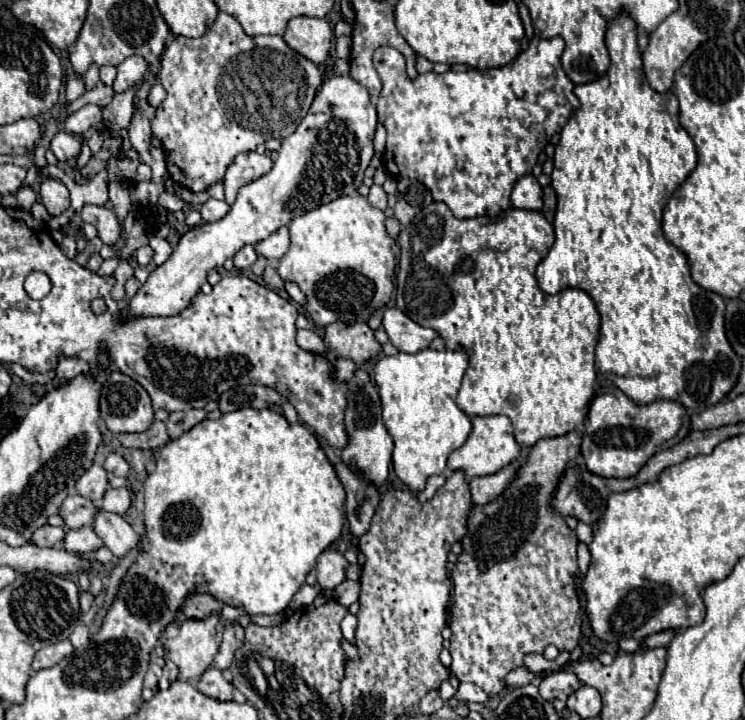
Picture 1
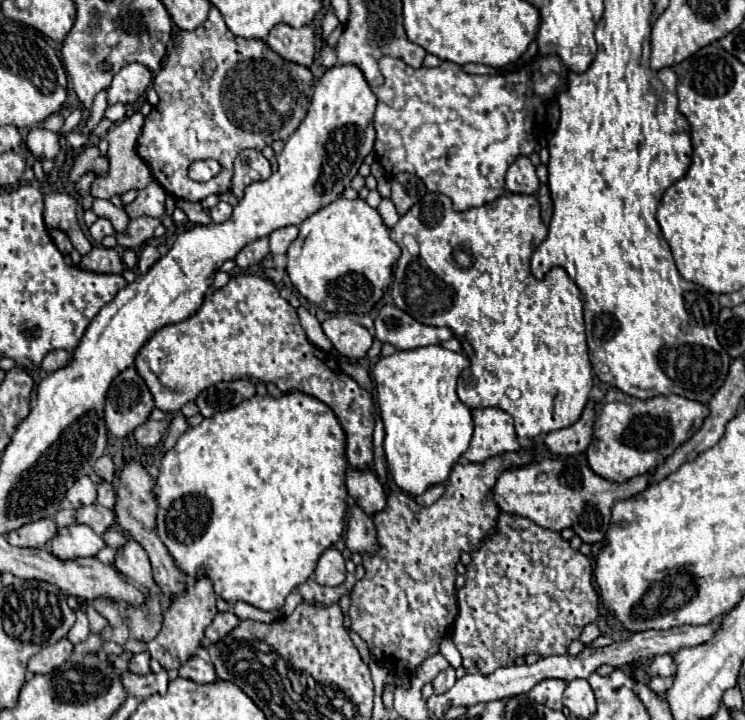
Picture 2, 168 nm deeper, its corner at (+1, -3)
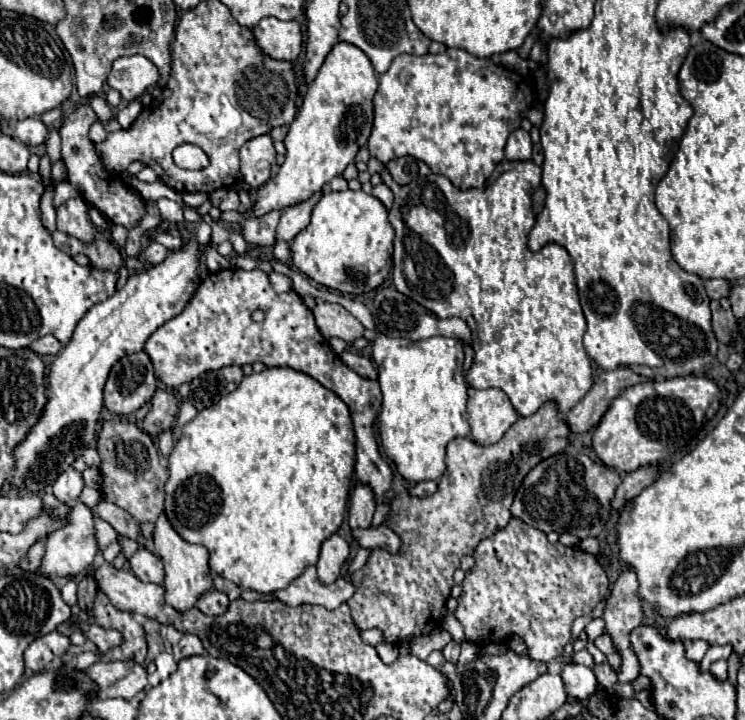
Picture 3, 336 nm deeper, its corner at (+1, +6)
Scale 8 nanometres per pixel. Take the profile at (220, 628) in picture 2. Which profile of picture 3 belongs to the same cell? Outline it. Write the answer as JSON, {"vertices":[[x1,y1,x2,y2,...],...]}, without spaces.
{"vertices":[[210,590,210,594,204,594,198,602,196,602,196,608,200,612,204,612,206,616,220,616,228,610,230,606,230,600,224,592,218,592,218,590]]}

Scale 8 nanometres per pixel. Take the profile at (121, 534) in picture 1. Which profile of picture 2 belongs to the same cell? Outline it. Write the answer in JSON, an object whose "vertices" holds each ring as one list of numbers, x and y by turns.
{"vertices":[[128,539,128,543,116,553,114,565,122,575,136,581,144,589,152,589,156,585,152,579,150,559,148,559,146,551,142,549,142,545,136,543,134,539]]}

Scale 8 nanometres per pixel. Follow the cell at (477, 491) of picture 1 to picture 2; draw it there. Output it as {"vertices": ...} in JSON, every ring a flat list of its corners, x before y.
{"vertices":[[582,455,574,457,556,457,556,459,542,459,538,463,530,463,526,467,516,467,504,471,494,487,494,501,504,513,522,515,536,525,552,531,572,529,584,543,592,545,604,539,610,527,610,509,616,501,636,497,642,493,648,483,650,475,638,475,626,483,614,483,600,475,596,475]]}

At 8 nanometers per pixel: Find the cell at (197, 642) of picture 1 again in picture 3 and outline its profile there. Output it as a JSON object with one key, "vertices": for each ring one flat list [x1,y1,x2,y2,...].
{"vertices":[[160,516,156,522,154,548,160,554,160,558,164,562,164,570,166,570,166,578,164,578,166,604,176,608,178,612,188,612,190,608,196,606,196,602,202,594,206,594,214,588,210,568,208,568,208,550,204,546,194,546,194,544,188,544,186,540,182,540,172,530,172,526,166,522,166,516]]}

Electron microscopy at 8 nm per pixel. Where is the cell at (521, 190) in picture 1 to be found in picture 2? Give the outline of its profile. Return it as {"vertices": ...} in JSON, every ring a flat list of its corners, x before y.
{"vertices":[[520,155,506,173,506,189,512,193,536,193,538,191,538,177,530,157]]}

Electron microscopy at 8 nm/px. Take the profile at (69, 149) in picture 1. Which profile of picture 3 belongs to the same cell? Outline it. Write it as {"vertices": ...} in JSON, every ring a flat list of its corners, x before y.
{"vertices":[[38,116,26,118,26,120,22,120,22,122,16,124,16,136,24,144,28,144,28,146,40,146,40,144,44,144,46,134,48,134,48,126]]}

